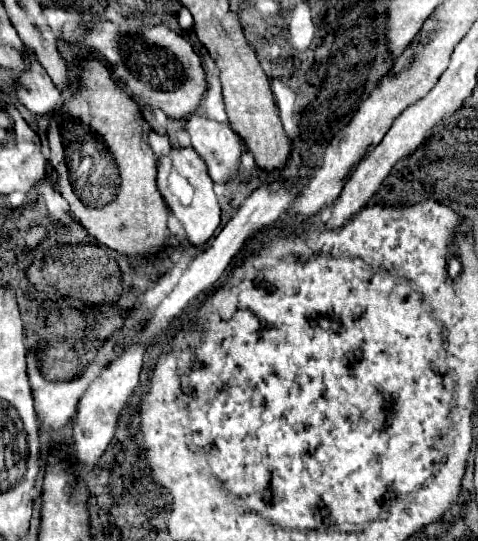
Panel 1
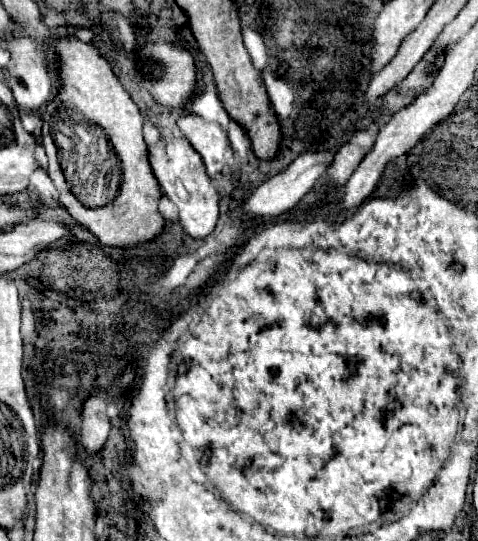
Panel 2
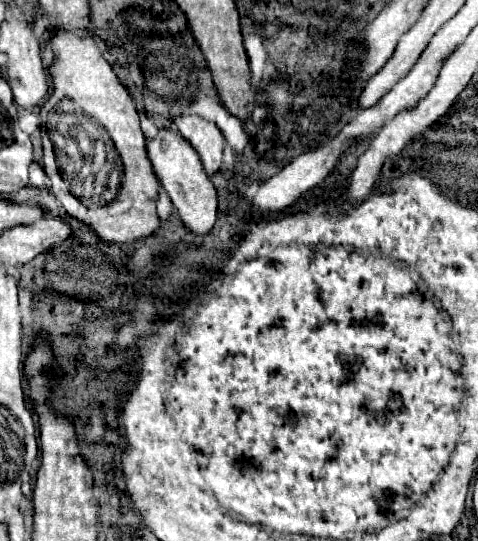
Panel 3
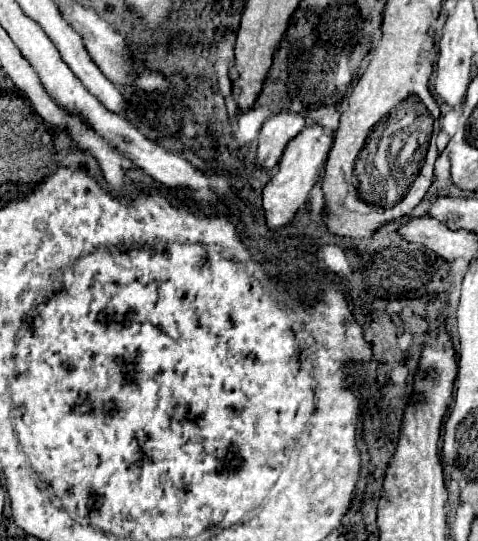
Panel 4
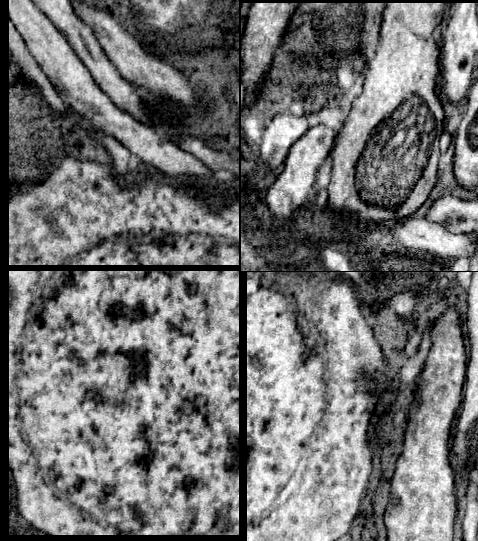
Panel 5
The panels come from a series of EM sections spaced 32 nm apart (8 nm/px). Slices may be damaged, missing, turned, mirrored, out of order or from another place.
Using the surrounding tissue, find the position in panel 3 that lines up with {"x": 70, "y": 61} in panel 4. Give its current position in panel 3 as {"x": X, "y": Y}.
{"x": 407, "y": 61}

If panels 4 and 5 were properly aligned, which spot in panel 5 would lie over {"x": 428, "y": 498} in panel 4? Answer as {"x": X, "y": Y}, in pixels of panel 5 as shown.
{"x": 435, "y": 499}

